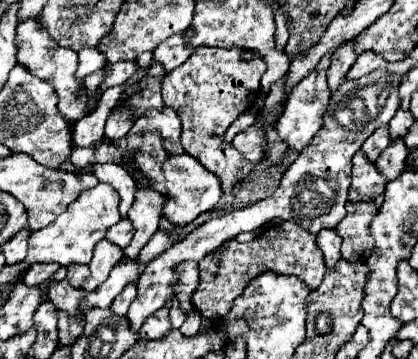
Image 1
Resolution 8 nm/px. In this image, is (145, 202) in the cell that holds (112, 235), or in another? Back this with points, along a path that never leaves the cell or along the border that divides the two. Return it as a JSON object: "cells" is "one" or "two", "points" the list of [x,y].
{"cells":"two","points":[[123,250],[124,247],[127,247],[129,245],[129,242],[132,240],[133,237],[132,222],[128,218],[125,218]]}

